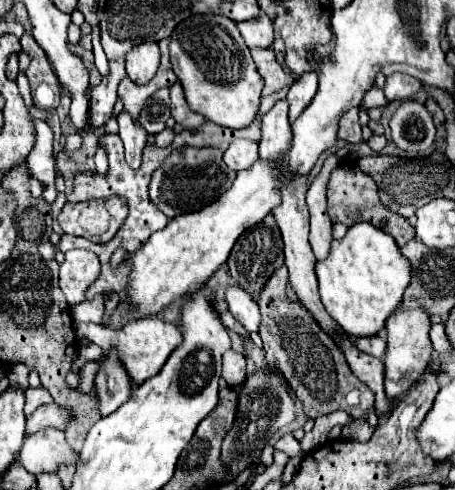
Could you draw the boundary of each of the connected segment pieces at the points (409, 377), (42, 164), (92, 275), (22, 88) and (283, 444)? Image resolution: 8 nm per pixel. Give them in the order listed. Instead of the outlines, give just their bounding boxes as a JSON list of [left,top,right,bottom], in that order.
[[384,310,432,398],[26,118,57,204],[60,250,100,306],[16,73,33,107],[274,434,306,459]]

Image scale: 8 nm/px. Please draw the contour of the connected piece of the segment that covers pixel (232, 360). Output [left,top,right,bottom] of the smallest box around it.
[222,352,246,384]

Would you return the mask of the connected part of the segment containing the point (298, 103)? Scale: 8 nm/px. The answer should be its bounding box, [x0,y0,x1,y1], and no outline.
[286,72,318,124]

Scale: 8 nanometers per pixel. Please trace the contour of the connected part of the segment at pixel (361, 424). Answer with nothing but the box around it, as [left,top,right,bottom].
[342,418,374,442]

